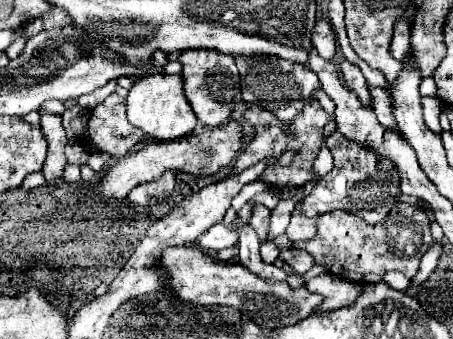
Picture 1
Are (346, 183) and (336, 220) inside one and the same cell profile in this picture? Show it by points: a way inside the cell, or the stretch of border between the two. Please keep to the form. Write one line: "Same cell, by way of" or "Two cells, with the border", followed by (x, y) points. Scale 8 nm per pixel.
Two cells, with the border (303, 241), (316, 237), (319, 217), (332, 210), (347, 210), (363, 218), (368, 224), (376, 224)

